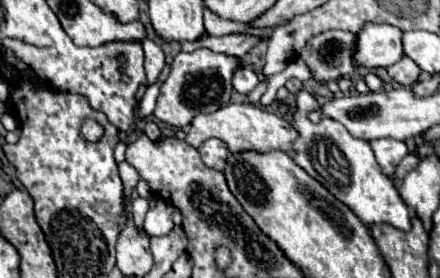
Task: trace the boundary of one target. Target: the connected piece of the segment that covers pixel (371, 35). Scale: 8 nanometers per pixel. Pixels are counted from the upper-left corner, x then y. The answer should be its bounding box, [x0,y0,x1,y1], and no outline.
[354,24,404,68]

